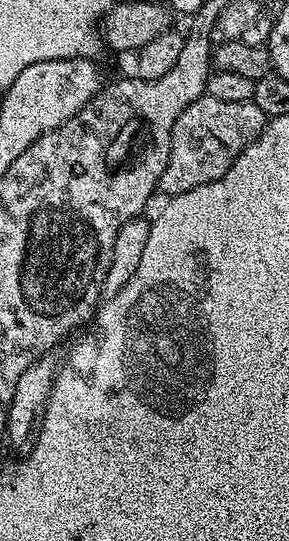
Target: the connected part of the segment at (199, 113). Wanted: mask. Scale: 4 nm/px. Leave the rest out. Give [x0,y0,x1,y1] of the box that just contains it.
[159,94,268,197]

